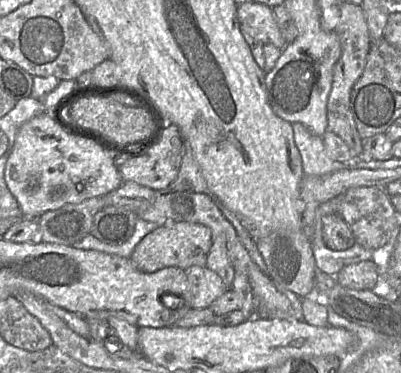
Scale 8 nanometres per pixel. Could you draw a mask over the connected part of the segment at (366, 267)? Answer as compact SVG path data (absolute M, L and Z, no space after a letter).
M366 260L345 266L335 280L350 289L374 290L380 285L380 273L373 260Z

